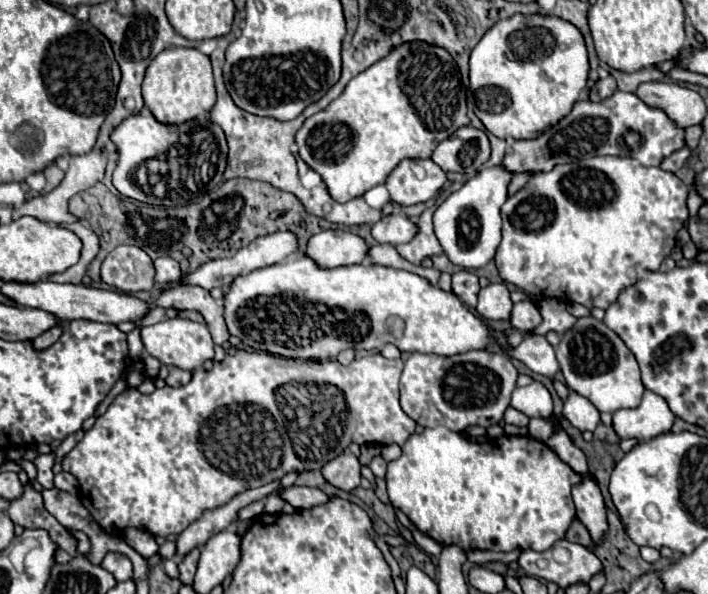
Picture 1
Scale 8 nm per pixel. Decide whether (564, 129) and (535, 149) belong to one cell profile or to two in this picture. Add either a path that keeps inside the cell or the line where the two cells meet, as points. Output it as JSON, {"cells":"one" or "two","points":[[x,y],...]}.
{"cells":"one","points":[[543,140]]}

